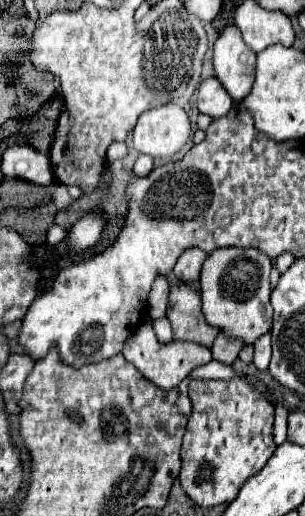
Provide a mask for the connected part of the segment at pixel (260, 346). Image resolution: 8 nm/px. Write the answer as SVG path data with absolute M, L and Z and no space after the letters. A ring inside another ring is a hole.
M270 334L262 336L254 344L254 366L258 370L266 370L270 364Z

